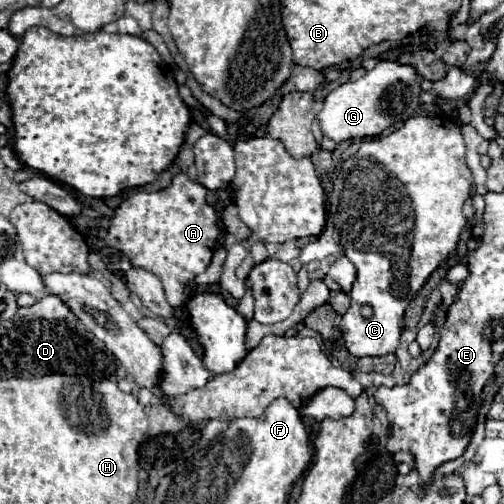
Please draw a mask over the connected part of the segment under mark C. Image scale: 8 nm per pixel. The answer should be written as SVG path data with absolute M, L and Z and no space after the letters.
M415 115L393 133L363 141L359 151L341 165L333 181L329 213L335 225L335 241L357 269L357 279L349 293L351 307L341 321L345 347L351 355L365 357L395 353L403 329L403 313L411 297L457 247L463 225L467 223L461 209L471 197L471 187L471 171L465 165L465 139L461 127L451 117Z

